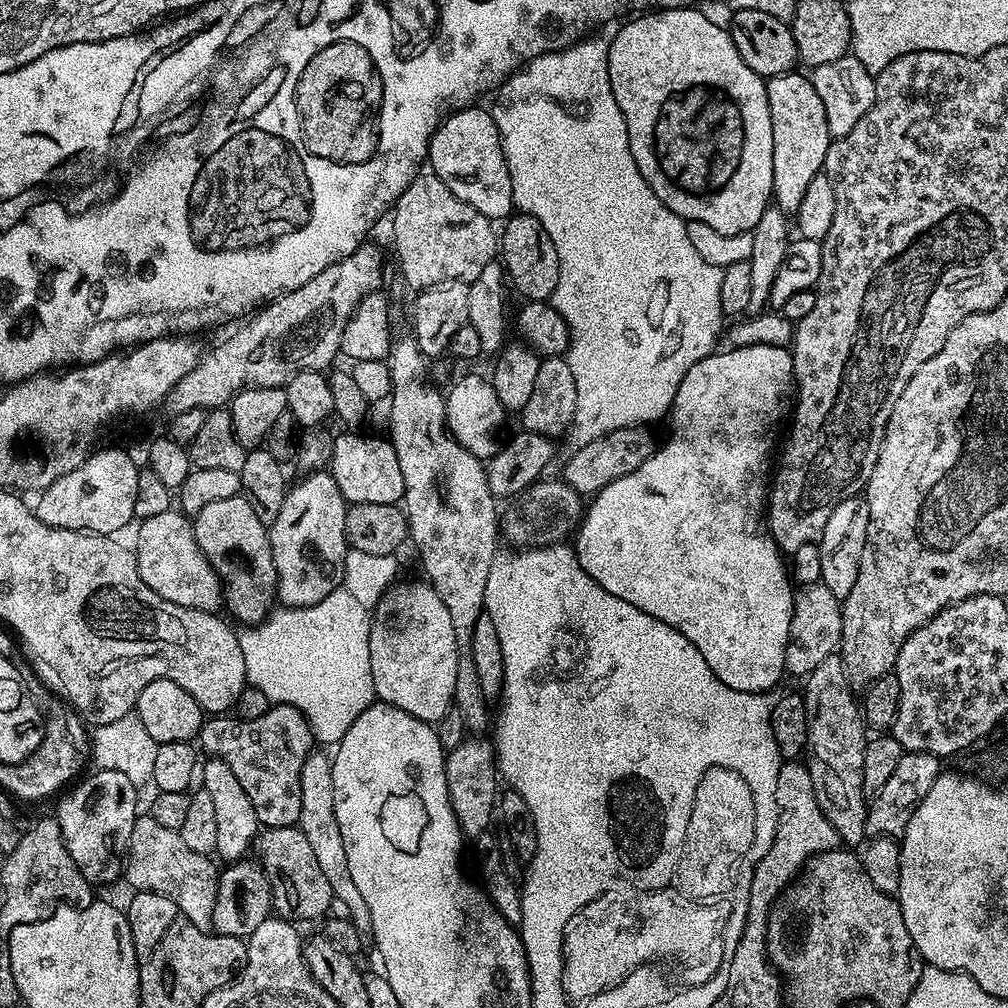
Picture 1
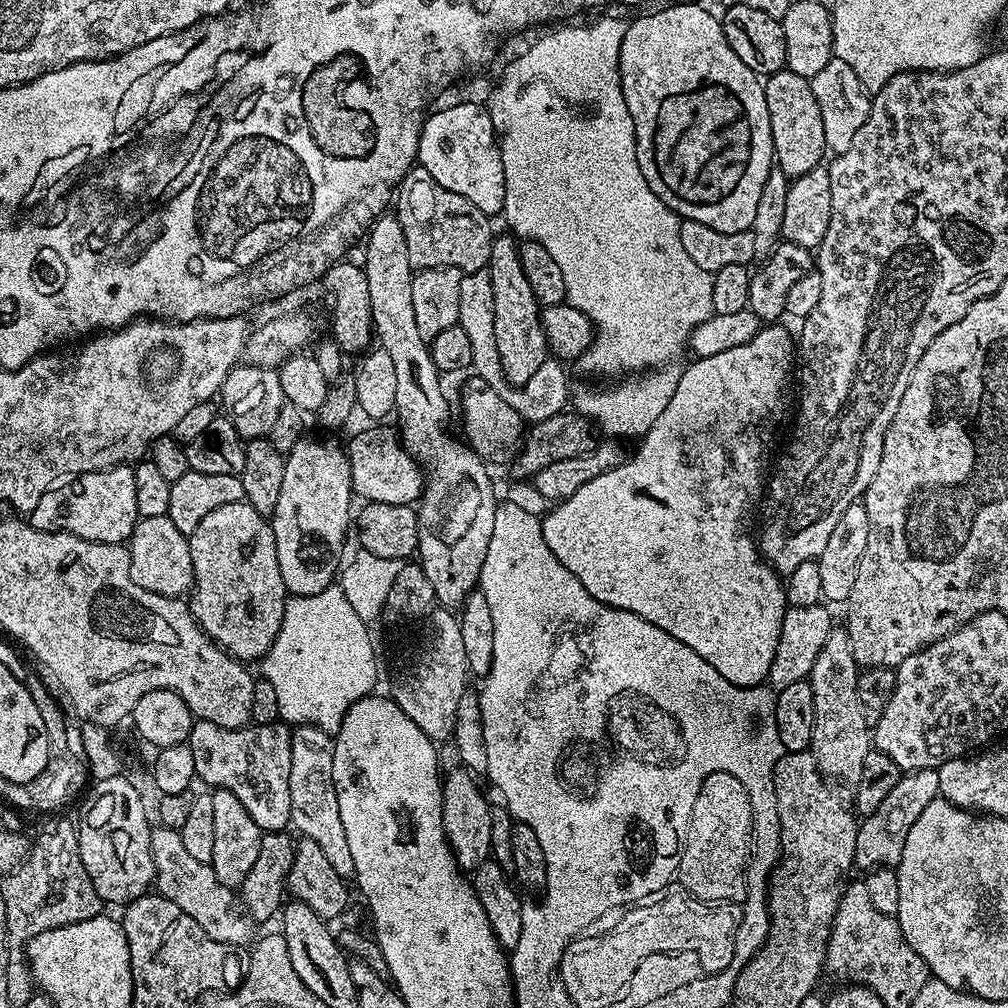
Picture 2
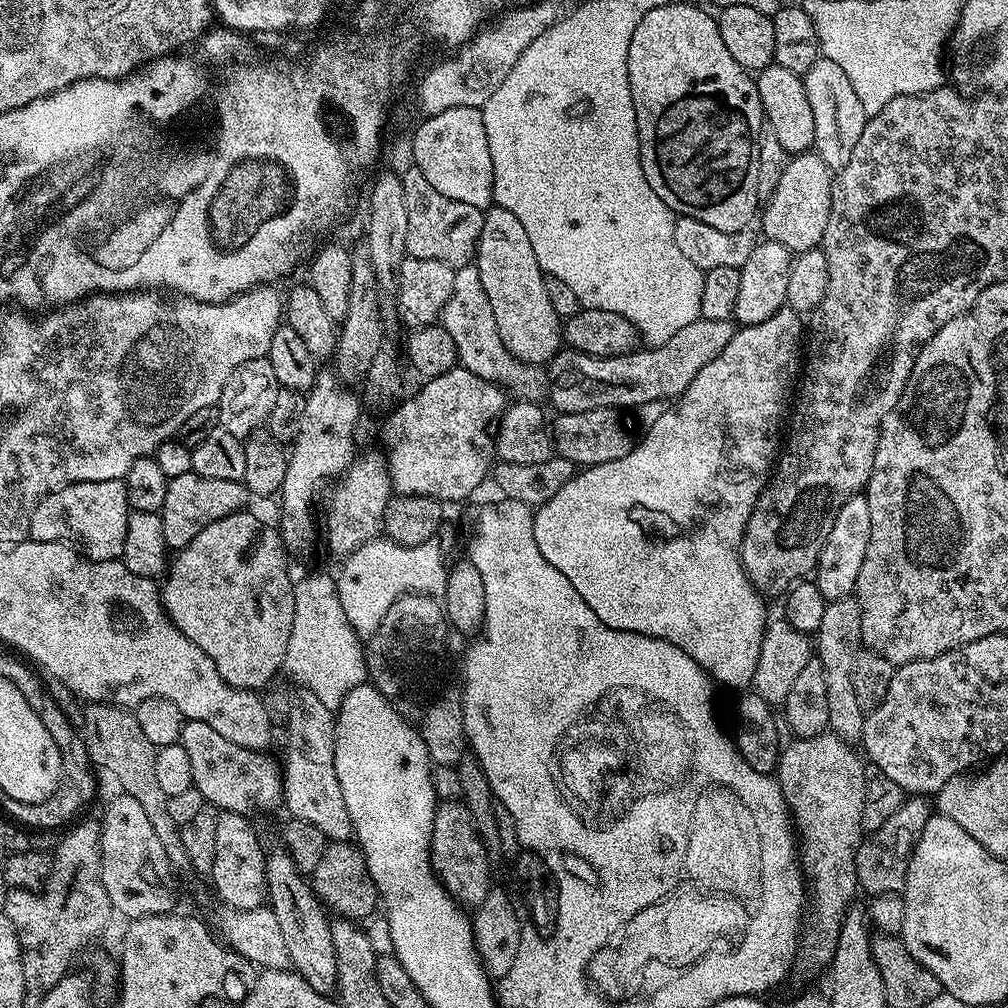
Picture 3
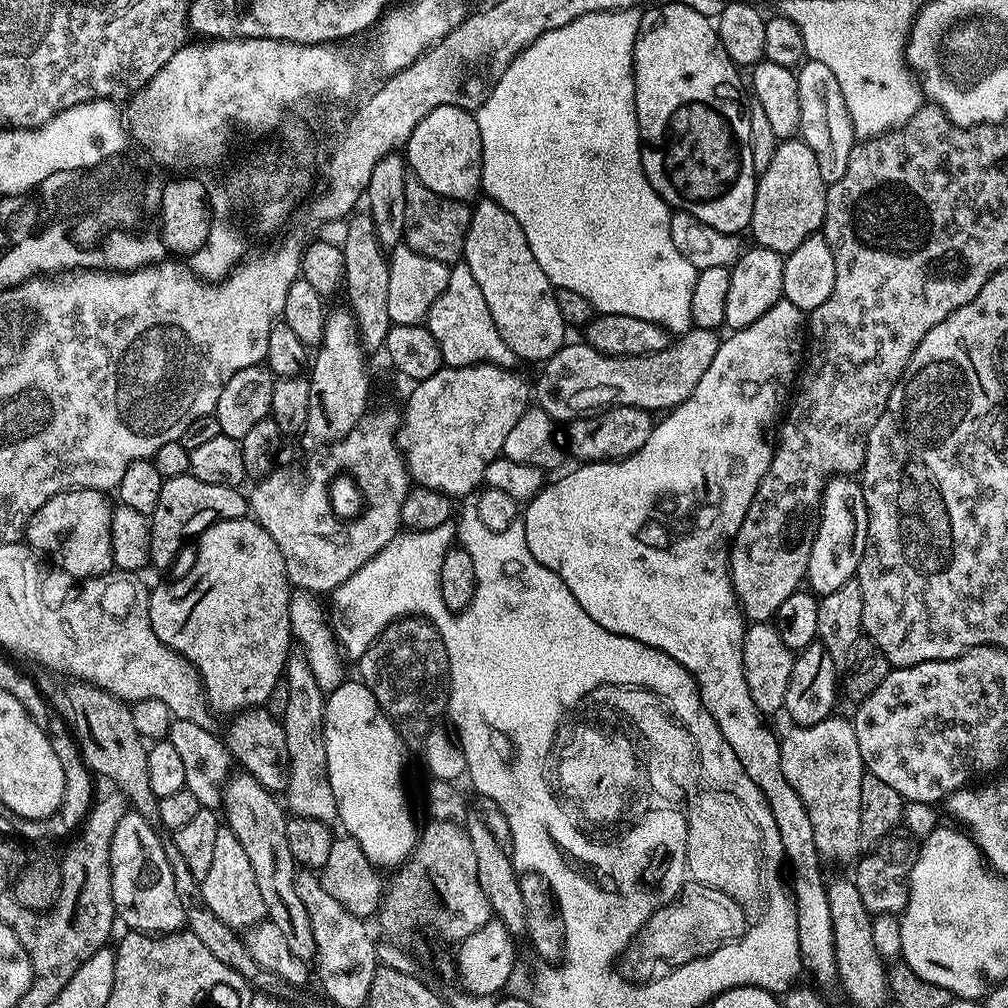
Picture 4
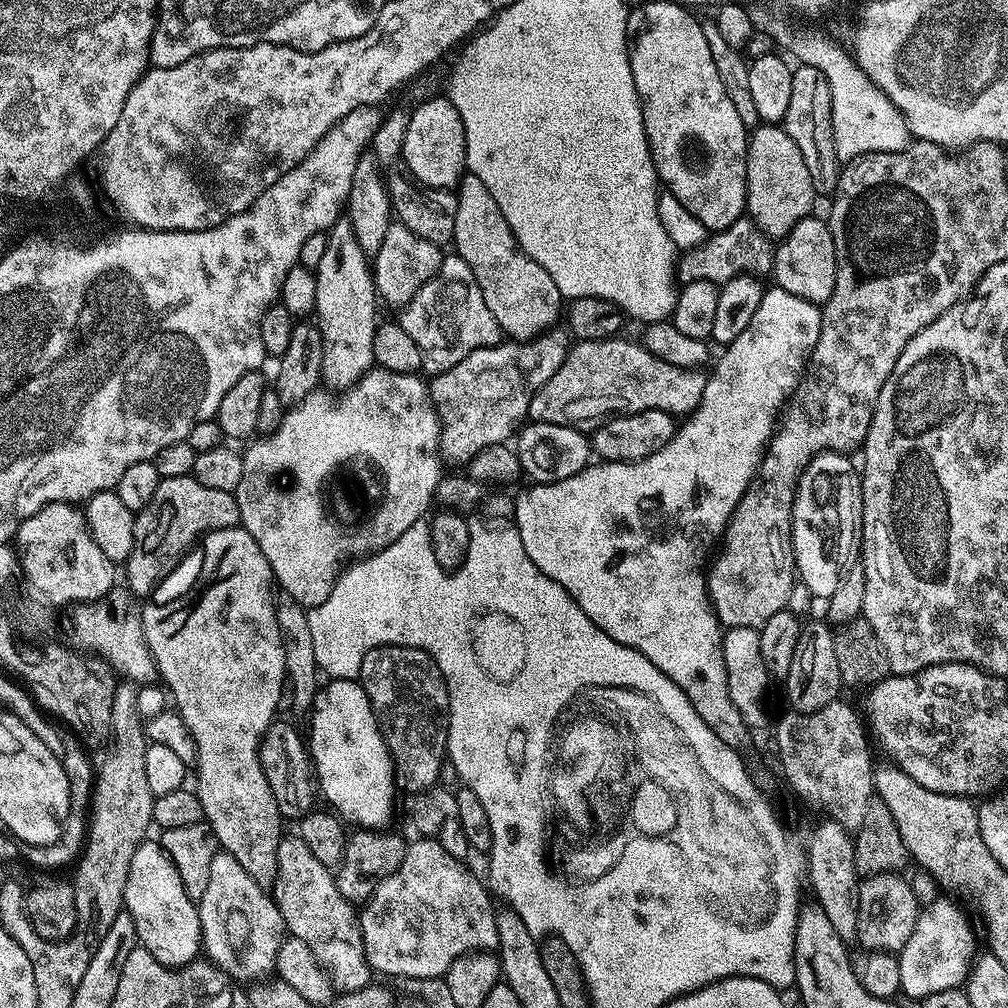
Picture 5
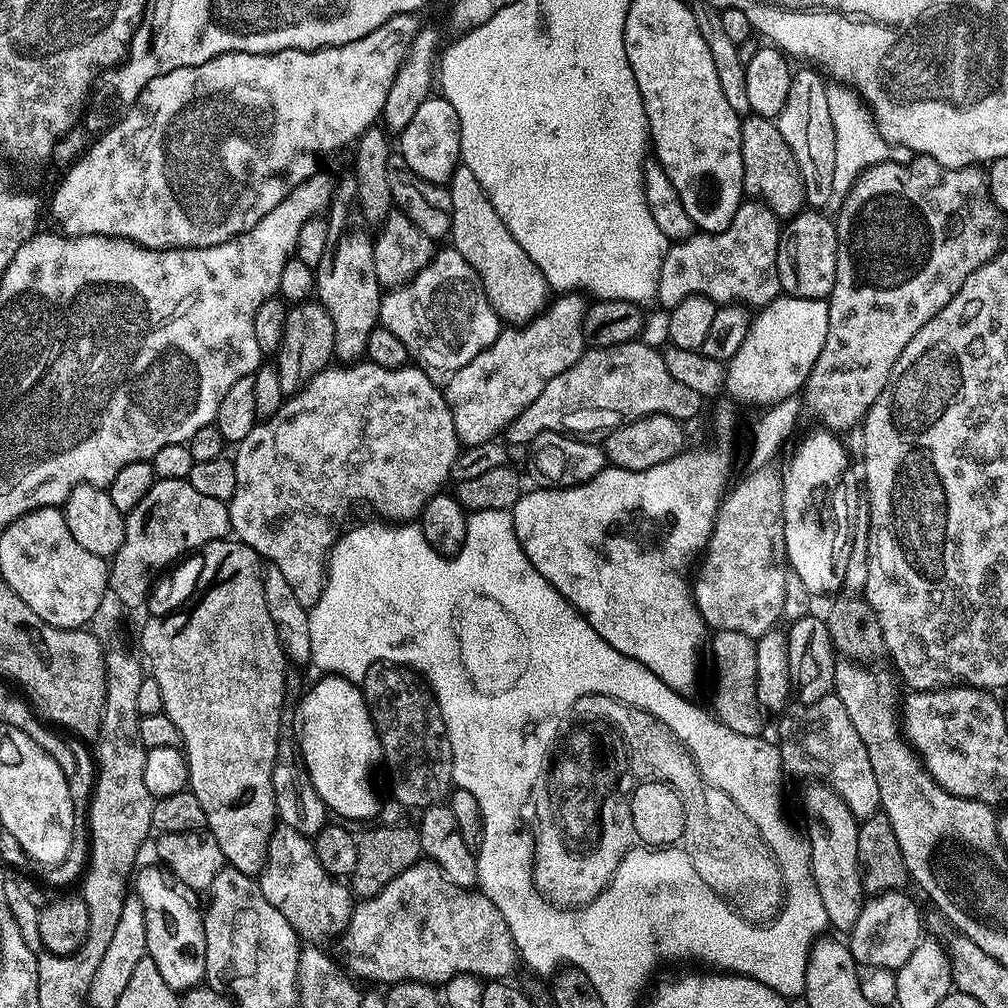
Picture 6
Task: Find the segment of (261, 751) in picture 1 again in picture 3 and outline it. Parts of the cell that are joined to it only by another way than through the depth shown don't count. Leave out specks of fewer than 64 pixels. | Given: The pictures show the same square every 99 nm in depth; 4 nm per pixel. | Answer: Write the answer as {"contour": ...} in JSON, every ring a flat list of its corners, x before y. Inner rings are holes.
{"contour":[[197,720,184,721,178,743,190,758,193,788,199,790,211,807,225,812,252,814,255,808,268,812,275,804,281,803,284,791,282,768,268,757,267,751,251,752,242,746,234,746,234,742,222,738,218,730]]}

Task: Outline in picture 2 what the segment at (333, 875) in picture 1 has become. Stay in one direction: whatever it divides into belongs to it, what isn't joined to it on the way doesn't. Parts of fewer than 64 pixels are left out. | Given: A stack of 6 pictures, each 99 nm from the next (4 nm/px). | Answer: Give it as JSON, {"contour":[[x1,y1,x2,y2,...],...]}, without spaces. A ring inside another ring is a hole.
{"contour":[[310,724,297,725,292,731,291,738,291,766,290,766,290,810,292,811,293,829,297,828,303,839,318,842,322,854,330,861,330,866,338,870,338,874,345,878,355,877,354,857,350,855,350,846,346,838,346,830,342,826,342,813,338,811,338,794,334,786,333,746,331,735]]}

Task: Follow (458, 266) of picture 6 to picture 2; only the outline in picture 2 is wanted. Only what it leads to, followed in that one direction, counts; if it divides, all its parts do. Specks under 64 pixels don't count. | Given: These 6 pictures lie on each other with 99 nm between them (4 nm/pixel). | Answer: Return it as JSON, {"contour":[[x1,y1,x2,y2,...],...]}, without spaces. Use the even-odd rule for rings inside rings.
{"contour":[[487,268,461,275,458,290,458,323,462,330,466,330,470,341,471,371,482,377,502,398,506,398,506,402,510,402,510,406,518,410,521,420,529,425,546,422,546,418,554,418,569,407,568,376,564,373,563,363,549,362,538,366,534,378,519,386,509,384,508,379,504,377,502,362,498,362,498,346,494,342,494,282,490,282]]}

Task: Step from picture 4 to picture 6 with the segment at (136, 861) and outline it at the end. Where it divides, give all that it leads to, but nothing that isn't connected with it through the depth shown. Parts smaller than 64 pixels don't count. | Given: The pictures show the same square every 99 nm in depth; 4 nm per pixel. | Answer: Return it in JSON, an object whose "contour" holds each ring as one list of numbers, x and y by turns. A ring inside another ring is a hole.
{"contour":[[141,867,134,876,134,895,142,902,146,920,146,954,152,959,154,966,158,966,162,982,166,982,166,986,170,986,175,992,183,993,185,990,195,989,205,979,204,918,201,909,192,905,193,897,181,887,176,877,163,867,155,867]]}

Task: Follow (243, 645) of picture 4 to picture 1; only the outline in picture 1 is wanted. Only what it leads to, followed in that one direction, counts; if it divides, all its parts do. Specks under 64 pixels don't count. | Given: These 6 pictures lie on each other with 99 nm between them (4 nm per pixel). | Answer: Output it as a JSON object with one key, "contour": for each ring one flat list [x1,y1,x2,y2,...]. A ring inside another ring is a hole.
{"contour":[[241,494,234,498,221,498,218,502,209,502,206,506,202,506,202,510,192,520,192,533,198,542,198,546,202,550,202,554,206,554,206,558,212,563,212,568,220,575,220,583,222,585,222,604,228,612,236,620,248,620,244,622,259,622,268,615,274,604,274,573,272,570,272,551,270,550,270,542,268,541,268,528,261,523,260,519,254,514,253,505,248,501,248,497]]}

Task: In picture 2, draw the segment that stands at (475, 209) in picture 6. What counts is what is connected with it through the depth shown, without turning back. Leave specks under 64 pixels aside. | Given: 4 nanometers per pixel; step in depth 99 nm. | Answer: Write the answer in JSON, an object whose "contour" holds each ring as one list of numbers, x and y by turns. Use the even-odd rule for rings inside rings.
{"contour":[[507,235,493,239,487,269,490,282,494,282,494,342,498,346,498,362,502,362,508,383,519,386,534,378,538,366,549,363,550,353,540,321,542,305,534,298,534,290,530,290,520,261,520,244,515,235]]}

